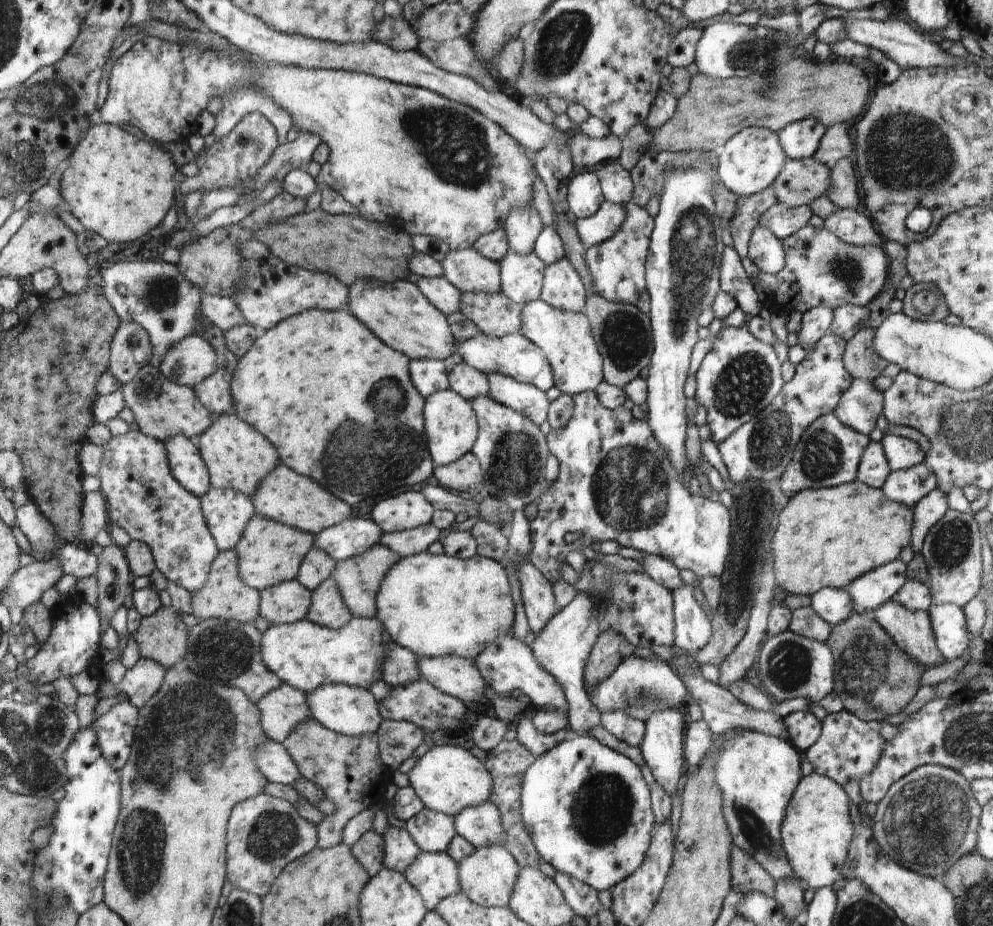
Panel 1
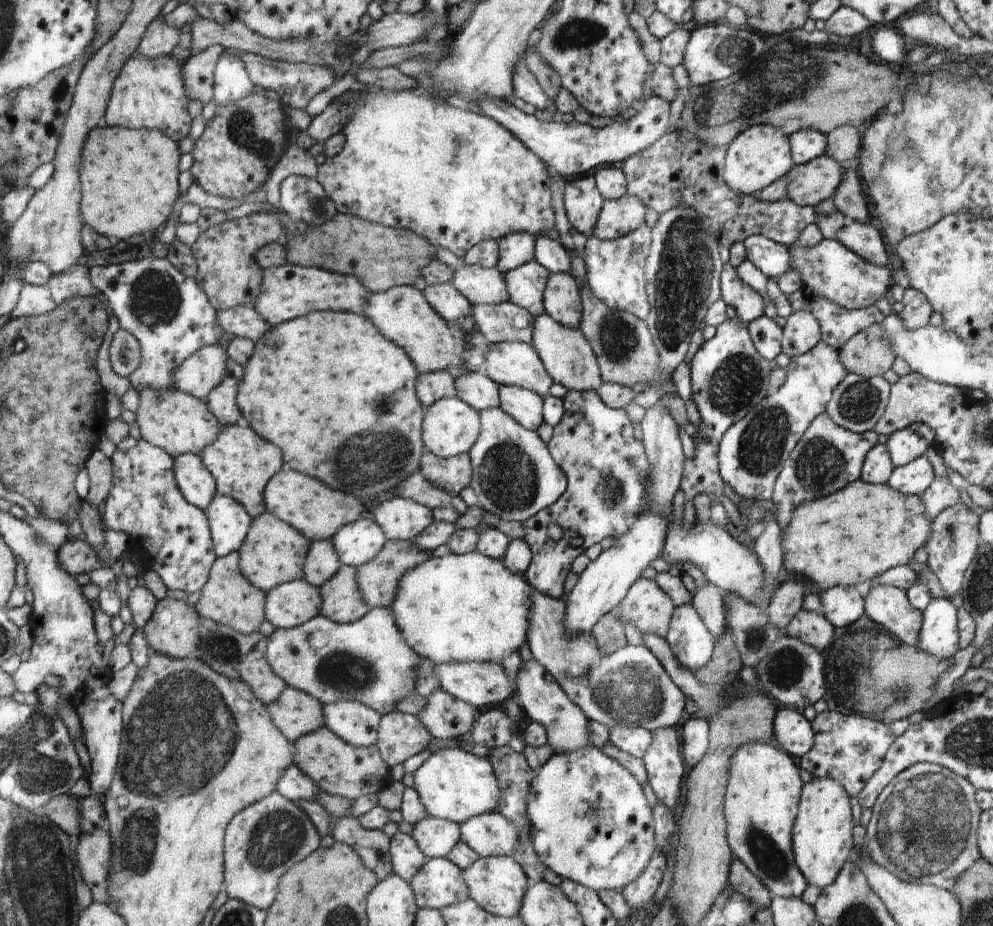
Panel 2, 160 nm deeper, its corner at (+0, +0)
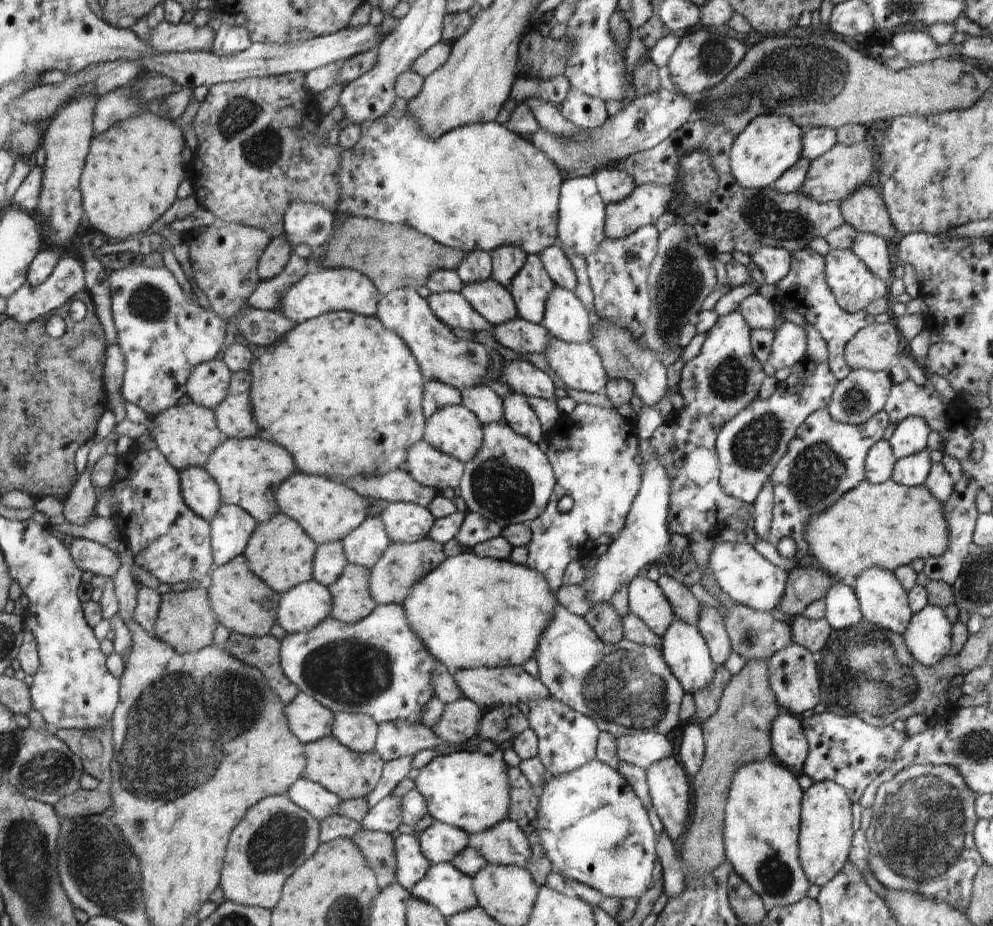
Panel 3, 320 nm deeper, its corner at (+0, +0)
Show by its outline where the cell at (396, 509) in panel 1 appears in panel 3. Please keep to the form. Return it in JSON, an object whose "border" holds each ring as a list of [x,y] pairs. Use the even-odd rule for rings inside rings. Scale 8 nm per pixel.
{"border":[[[405,502],[390,503],[382,512],[390,542],[412,544],[426,539],[436,523],[435,515],[428,507]]]}

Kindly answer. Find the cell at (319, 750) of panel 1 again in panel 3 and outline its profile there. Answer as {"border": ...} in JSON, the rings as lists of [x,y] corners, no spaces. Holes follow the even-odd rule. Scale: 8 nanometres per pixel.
{"border":[[[333,735],[307,743],[305,752],[307,766],[302,778],[323,785],[325,789],[336,793],[342,800],[367,797],[380,780],[386,763],[378,753],[357,753],[340,744]]]}

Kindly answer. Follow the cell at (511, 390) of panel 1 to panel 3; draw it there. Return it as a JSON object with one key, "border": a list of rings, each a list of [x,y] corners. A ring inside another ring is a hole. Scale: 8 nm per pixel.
{"border":[[[511,392],[503,400],[504,422],[511,425],[520,436],[538,444],[542,438],[542,428],[538,422],[539,417],[536,416],[534,409],[525,398],[525,395]]]}

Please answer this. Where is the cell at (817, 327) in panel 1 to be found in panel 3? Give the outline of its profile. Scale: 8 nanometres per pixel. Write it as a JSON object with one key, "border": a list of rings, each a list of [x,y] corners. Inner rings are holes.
{"border":[[[784,321],[775,332],[765,363],[770,364],[774,370],[794,367],[804,354],[807,354],[804,330],[790,321]]]}

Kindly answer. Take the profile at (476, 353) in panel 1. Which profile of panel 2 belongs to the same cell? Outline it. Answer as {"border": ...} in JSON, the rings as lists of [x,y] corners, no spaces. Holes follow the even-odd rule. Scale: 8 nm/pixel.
{"border":[[[519,342],[498,344],[498,376],[494,376],[492,380],[496,384],[528,389],[539,393],[540,396],[548,395],[548,389],[554,383],[539,353],[535,351],[532,345]]]}

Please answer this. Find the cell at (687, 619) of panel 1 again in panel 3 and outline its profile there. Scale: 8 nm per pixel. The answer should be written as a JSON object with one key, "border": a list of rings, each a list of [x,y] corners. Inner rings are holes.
{"border":[[[675,619],[669,630],[661,638],[663,654],[667,656],[668,666],[674,673],[676,680],[683,685],[683,691],[694,696],[703,691],[715,678],[715,663],[711,659],[710,649],[702,633],[695,626],[689,625],[680,619]]]}

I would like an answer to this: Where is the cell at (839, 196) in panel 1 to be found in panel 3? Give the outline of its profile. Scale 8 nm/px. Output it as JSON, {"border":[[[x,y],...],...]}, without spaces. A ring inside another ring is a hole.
{"border":[[[875,184],[865,185],[842,200],[840,208],[845,222],[854,226],[858,233],[872,233],[890,241],[898,238],[887,206]]]}

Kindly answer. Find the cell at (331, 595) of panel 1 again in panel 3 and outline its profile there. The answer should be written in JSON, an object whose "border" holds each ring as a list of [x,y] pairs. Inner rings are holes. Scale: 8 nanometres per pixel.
{"border":[[[356,563],[347,564],[340,578],[327,586],[334,600],[331,617],[354,624],[379,606],[371,595],[370,576],[369,568]]]}

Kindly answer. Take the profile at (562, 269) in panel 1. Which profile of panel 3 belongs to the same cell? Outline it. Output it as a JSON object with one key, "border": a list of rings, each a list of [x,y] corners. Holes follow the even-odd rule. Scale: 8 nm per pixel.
{"border":[[[556,285],[546,307],[546,318],[541,325],[552,336],[565,343],[591,342],[593,334],[588,311],[575,293]]]}

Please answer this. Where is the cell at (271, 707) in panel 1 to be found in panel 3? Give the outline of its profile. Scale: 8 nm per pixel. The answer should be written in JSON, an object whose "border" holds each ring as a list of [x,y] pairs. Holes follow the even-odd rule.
{"border":[[[299,692],[296,699],[288,704],[285,715],[292,732],[304,745],[332,735],[335,713],[313,696]]]}

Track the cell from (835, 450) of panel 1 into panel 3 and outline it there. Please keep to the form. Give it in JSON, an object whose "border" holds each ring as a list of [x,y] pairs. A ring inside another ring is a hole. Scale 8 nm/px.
{"border":[[[827,407],[804,420],[770,476],[773,517],[765,540],[776,545],[782,538],[792,538],[797,546],[796,558],[809,554],[805,537],[809,523],[865,480],[866,455],[870,447],[884,436],[888,424],[888,413],[884,409],[859,425],[837,421]]]}

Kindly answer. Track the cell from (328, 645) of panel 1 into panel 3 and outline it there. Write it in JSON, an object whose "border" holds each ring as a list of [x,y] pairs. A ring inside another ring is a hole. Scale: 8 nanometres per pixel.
{"border":[[[379,605],[370,615],[354,624],[328,616],[314,630],[288,633],[282,640],[281,664],[287,677],[299,692],[315,697],[333,713],[362,713],[371,716],[377,725],[398,721],[418,723],[428,702],[436,696],[432,676],[436,676],[440,662],[413,633],[403,605]]]}

